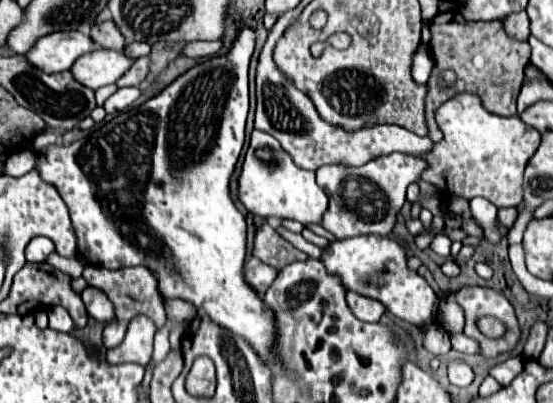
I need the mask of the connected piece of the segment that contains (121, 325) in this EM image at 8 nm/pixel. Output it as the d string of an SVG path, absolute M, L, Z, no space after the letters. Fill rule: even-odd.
M89 265L84 269L82 278L88 282L88 286L94 286L94 288L102 290L110 298L110 302L114 304L116 318L114 318L114 322L110 322L110 324L104 326L102 334L103 344L107 349L114 348L122 342L122 336L126 334L128 322L134 316L138 316L138 314L148 316L156 324L158 330L164 328L164 324L166 324L164 298L158 292L156 276L148 268L144 268L144 266L132 266L132 268L109 270L102 266Z

